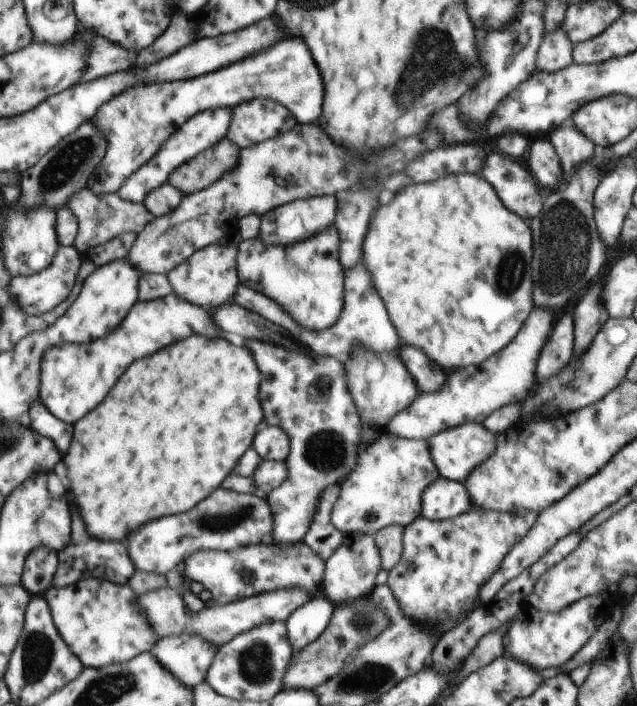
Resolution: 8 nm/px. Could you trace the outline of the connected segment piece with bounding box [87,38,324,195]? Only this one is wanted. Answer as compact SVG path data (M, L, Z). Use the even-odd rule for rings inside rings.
M300 38L284 40L248 60L242 60L240 64L232 64L232 68L222 68L214 74L182 82L146 83L142 88L130 88L128 92L122 92L122 96L104 103L98 114L93 116L92 124L105 136L107 152L100 168L90 177L88 188L97 195L118 192L126 180L156 156L163 144L187 120L208 109L226 108L228 104L232 108L244 100L262 96L284 104L297 122L316 122L322 108L324 86L306 44L298 40Z

